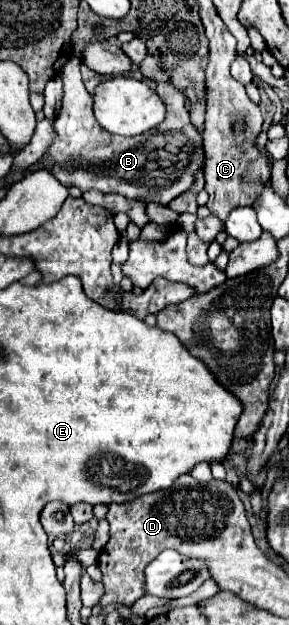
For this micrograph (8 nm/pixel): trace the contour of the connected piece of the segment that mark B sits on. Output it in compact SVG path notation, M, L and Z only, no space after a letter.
M69 58L69 64L65 64L59 74L63 80L63 106L53 122L57 138L41 158L55 160L55 166L49 170L57 176L57 180L63 186L73 184L83 192L91 188L99 192L117 192L145 204L169 204L181 192L189 190L195 182L195 172L203 168L205 152L201 134L189 120L183 94L171 84L159 84L157 92L167 108L167 118L141 136L113 136L101 130L93 116L93 98L81 82L79 66L79 58Z

